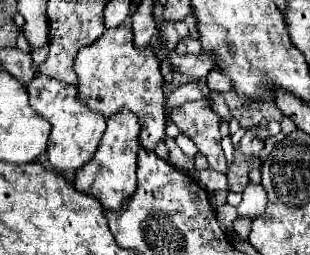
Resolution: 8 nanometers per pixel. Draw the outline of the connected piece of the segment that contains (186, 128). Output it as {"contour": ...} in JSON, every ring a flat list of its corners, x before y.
{"contour":[[209,99,189,101,171,111,171,121,179,127,181,133,193,139,197,149,207,157,213,171,227,173,227,161,221,149,219,133,219,115,211,109]]}

